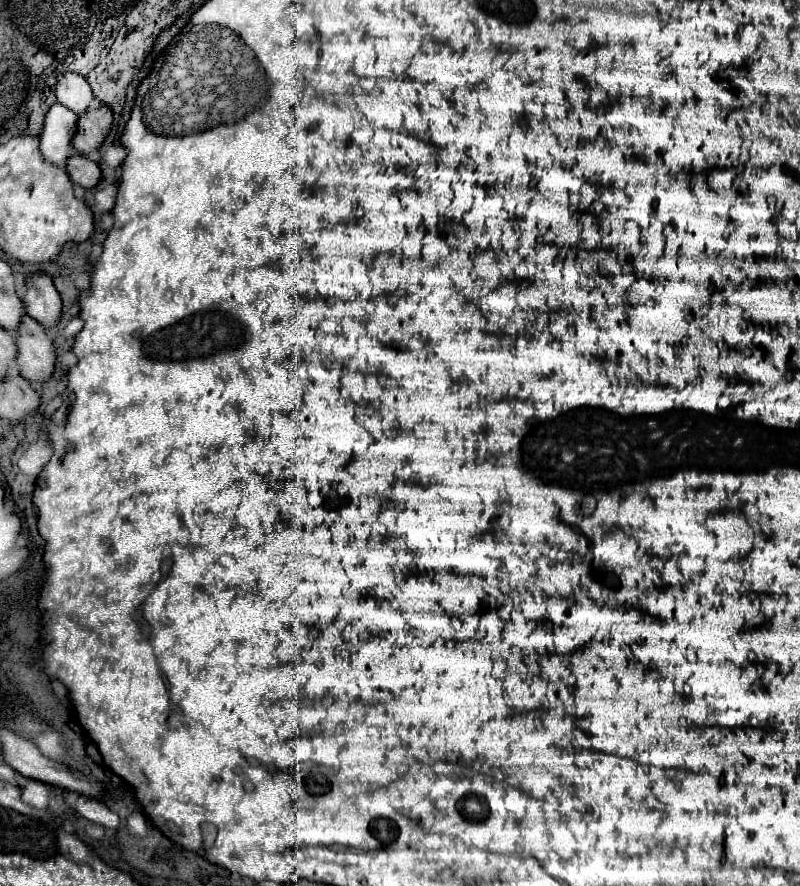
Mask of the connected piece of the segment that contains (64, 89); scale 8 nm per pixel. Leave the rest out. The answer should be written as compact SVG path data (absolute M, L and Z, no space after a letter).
M65 73L55 87L55 95L59 103L69 107L77 115L81 115L81 111L89 111L91 101L95 99L87 79L77 73Z

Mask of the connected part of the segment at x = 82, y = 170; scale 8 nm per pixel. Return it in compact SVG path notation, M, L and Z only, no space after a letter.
M73 155L67 161L67 173L69 173L71 181L81 185L83 189L93 189L101 181L99 165L83 155Z

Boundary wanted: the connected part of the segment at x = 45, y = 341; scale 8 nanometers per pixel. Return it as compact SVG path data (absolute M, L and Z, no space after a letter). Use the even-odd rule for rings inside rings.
M23 317L17 331L17 367L21 377L33 385L43 385L51 379L57 361L57 349L45 329L31 317Z

